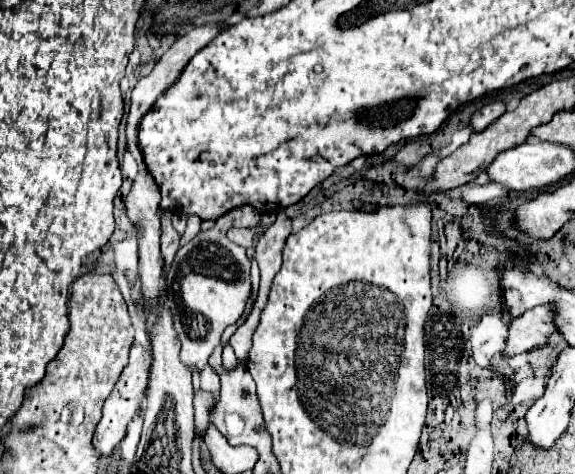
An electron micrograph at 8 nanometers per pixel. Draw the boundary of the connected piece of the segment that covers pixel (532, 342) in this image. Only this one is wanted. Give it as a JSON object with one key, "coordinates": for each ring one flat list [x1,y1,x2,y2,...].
{"coordinates":[[535,307,509,323,509,335,501,355,513,357,543,347,547,335,551,333,555,331,553,331,553,319,549,319,549,311,545,311,545,307]]}

